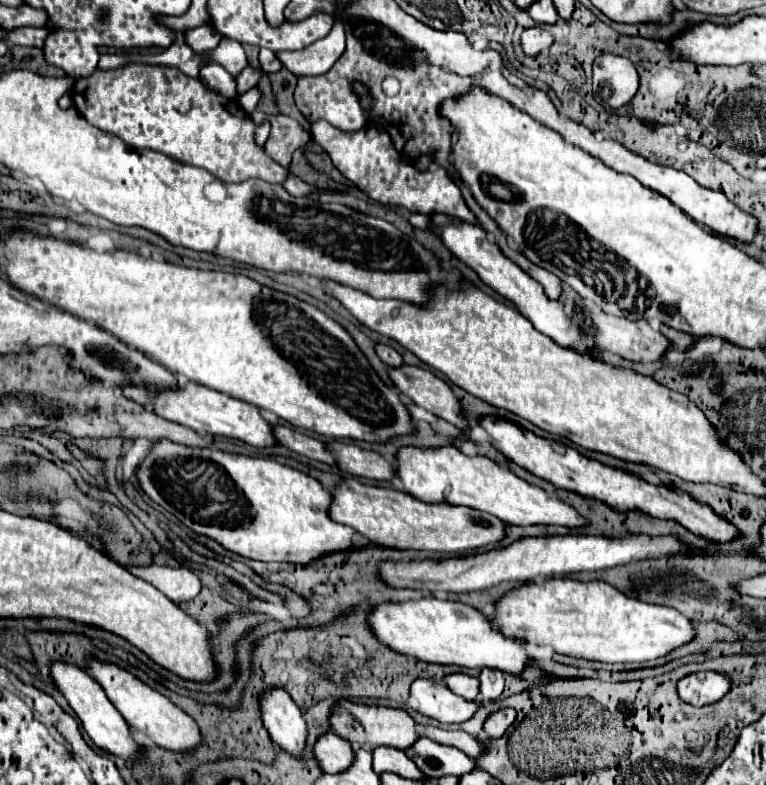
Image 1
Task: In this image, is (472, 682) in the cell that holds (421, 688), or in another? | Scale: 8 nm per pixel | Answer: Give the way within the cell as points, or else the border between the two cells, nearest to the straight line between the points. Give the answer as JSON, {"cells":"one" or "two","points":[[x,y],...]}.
{"cells":"two","points":[[442,681],[446,684],[446,687],[448,687],[448,689],[452,691],[452,693],[455,693],[456,695],[463,697],[464,699],[475,701]]}

